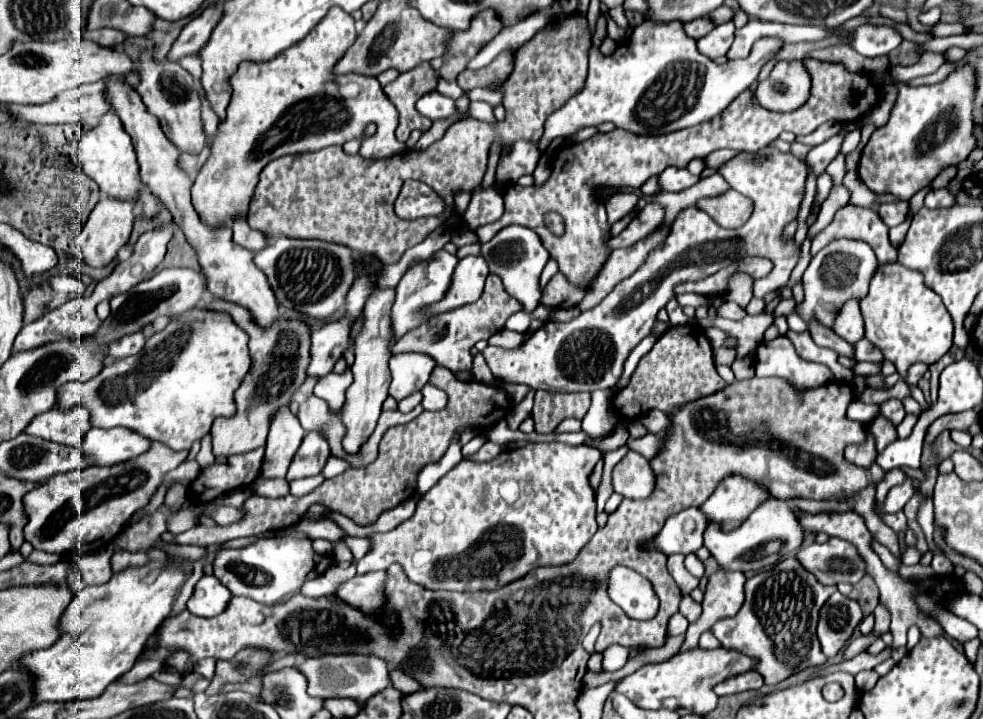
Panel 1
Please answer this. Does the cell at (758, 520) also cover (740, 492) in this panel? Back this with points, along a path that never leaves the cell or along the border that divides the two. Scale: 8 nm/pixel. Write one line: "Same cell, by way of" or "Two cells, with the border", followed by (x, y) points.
Two cells, with the border (710, 523), (719, 524), (724, 530), (730, 531), (732, 528), (738, 527), (757, 507), (760, 507), (772, 498)

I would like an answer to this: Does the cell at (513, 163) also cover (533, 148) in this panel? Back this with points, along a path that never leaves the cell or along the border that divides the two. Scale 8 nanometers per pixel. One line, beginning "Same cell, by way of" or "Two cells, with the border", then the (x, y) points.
Same cell, by way of (527, 146)

